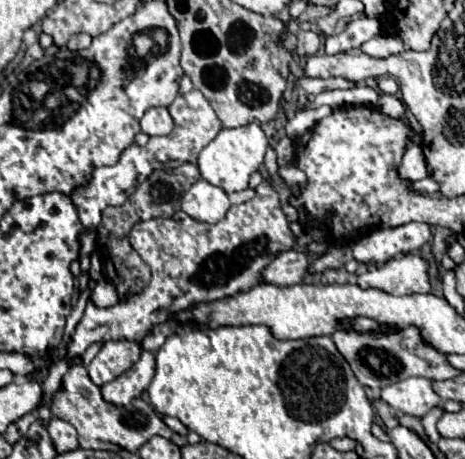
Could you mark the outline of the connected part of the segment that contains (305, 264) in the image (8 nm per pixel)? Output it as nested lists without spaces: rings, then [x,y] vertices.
[[[285,251],[279,253],[269,267],[265,267],[265,281],[275,283],[281,287],[291,287],[297,283],[303,283],[307,271],[309,271],[309,255],[305,251]]]

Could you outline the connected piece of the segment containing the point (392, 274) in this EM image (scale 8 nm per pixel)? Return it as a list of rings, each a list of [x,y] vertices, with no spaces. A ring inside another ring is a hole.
[[[407,253],[399,259],[387,261],[383,267],[357,275],[357,285],[361,289],[373,287],[389,295],[429,293],[427,263],[421,257]]]

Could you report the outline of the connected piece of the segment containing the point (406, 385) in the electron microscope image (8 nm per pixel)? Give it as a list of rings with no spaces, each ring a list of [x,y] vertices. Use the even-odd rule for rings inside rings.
[[[409,377],[385,387],[381,391],[381,399],[393,409],[415,417],[423,417],[433,407],[439,407],[443,403],[433,389],[433,381],[423,377]]]

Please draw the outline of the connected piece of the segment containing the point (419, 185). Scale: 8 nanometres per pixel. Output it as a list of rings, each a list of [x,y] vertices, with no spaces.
[[[427,176],[422,180],[413,182],[411,185],[409,185],[409,189],[413,191],[419,191],[419,193],[437,193],[439,191],[439,185],[437,185],[437,182],[431,177]]]

